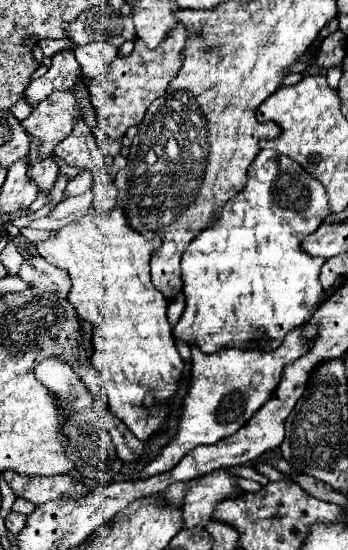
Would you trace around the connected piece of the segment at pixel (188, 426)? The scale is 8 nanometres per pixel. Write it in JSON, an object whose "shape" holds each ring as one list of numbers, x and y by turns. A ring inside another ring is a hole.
{"shape":[[302,326,288,332,280,348,274,352,258,352,258,350,236,350,224,348,216,354,202,354,196,346,192,348,192,380,188,396,182,402,182,414,178,422,178,434,172,444,168,444,156,460,146,464,142,470,142,478,172,470,178,460,192,448,202,444,216,444,218,440,238,432,250,416,272,396,276,390,284,364,298,360,308,346,302,342]]}

